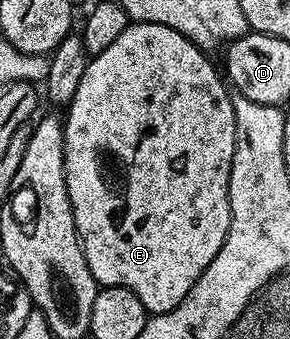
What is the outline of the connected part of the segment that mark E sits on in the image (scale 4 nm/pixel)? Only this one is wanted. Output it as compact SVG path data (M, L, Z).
M130 23L128 28L107 46L99 55L90 59L75 98L67 105L69 116L65 121L65 177L67 194L71 198L71 210L75 214L75 226L87 258L87 266L101 288L126 288L143 302L146 313L170 312L195 286L195 282L211 266L215 254L227 238L231 226L231 206L229 205L229 183L231 166L235 158L237 141L237 119L233 109L233 98L222 73L213 69L208 55L193 45L179 30L162 24Z

